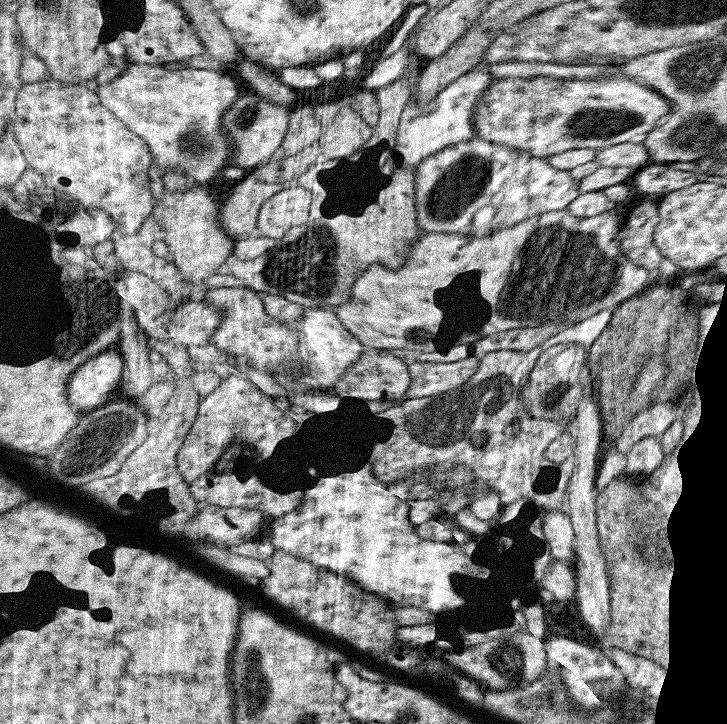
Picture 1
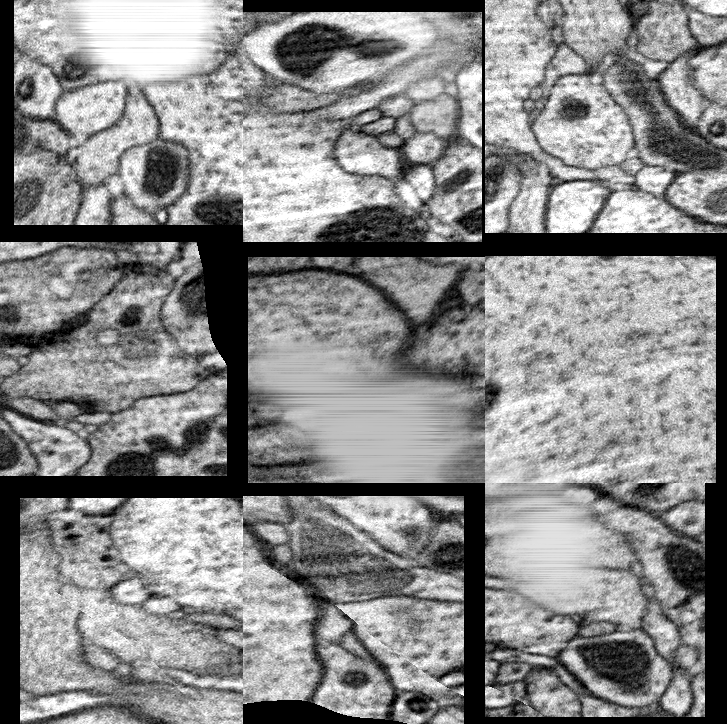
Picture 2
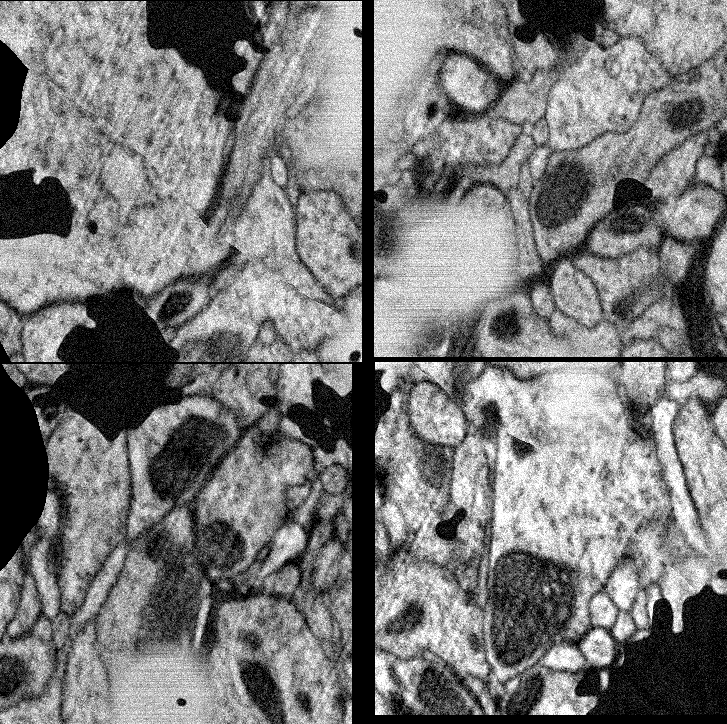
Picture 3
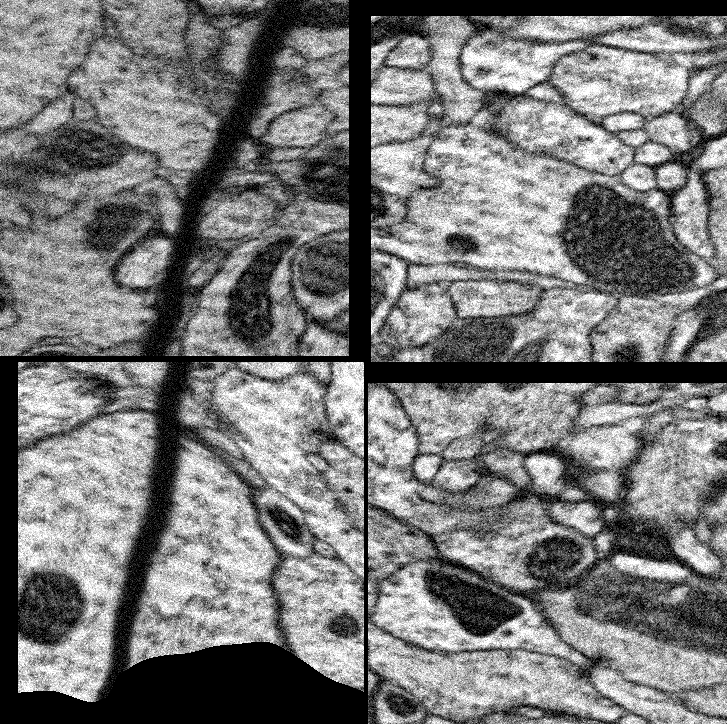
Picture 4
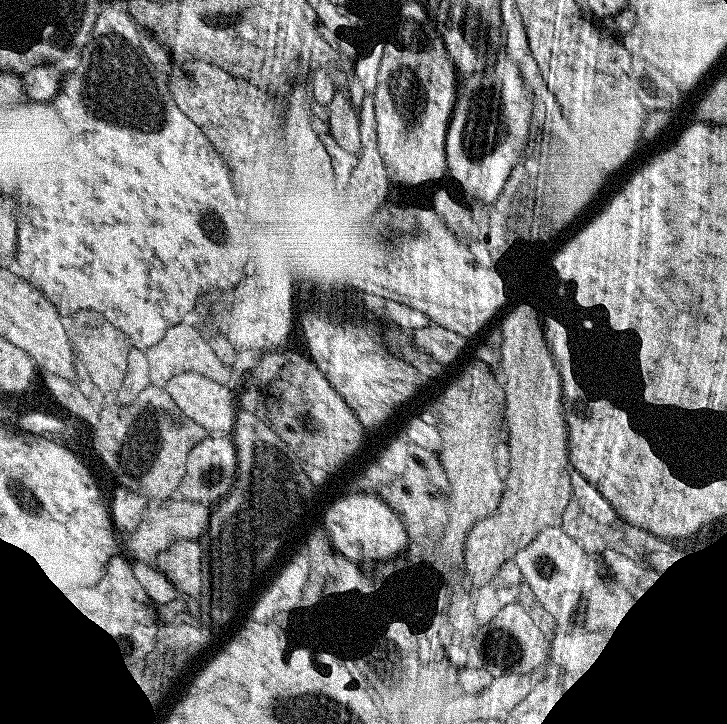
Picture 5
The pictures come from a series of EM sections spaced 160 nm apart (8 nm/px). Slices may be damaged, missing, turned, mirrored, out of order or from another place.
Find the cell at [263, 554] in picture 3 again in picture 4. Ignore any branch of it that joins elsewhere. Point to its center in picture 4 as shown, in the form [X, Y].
[545, 470]

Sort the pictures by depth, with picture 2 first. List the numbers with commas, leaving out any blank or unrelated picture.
2, 5, 3, 4, 1

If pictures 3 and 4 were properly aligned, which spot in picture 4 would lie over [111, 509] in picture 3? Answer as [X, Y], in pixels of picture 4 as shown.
[516, 665]

